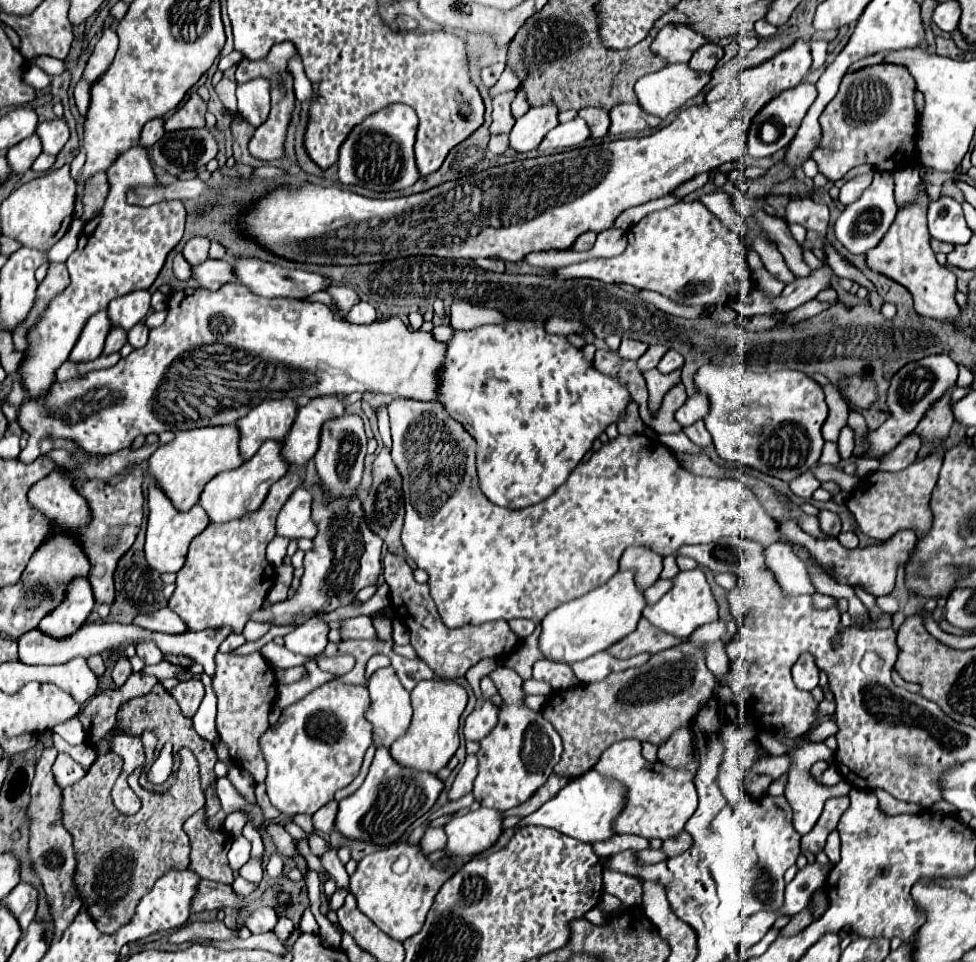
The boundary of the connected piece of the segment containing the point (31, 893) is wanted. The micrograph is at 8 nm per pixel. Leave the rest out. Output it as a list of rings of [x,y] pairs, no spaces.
[[[19,883],[7,897],[3,903],[7,903],[7,907],[11,909],[11,913],[17,917],[21,929],[25,931],[29,927],[29,923],[33,921],[35,917],[35,911],[37,911],[37,897],[39,897],[39,891],[29,885],[29,883]]]

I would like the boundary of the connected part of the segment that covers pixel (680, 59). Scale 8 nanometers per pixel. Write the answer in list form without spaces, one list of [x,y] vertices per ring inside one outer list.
[[[667,25],[659,31],[651,49],[667,59],[667,63],[687,63],[705,43],[709,43],[709,39],[703,39],[703,35],[695,33],[687,25]]]

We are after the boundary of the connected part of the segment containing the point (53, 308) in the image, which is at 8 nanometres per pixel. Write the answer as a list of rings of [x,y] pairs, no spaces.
[[[131,147],[123,151],[107,169],[107,177],[111,191],[103,211],[85,223],[79,247],[67,259],[71,285],[63,295],[57,295],[51,301],[39,325],[29,335],[29,349],[25,351],[27,359],[23,359],[19,371],[29,397],[39,397],[49,391],[57,367],[67,361],[91,313],[105,309],[115,297],[127,295],[135,289],[149,289],[165,265],[169,251],[175,249],[183,237],[185,207],[181,201],[161,201],[151,207],[131,207],[125,201],[125,193],[131,187],[157,183],[147,149]]]

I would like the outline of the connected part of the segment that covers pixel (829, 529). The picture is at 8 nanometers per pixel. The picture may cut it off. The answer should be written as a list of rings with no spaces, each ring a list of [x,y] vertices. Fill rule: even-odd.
[[[821,511],[821,513],[819,513],[819,523],[821,523],[823,532],[831,537],[836,538],[841,532],[841,519],[839,515],[835,515],[835,513]]]

